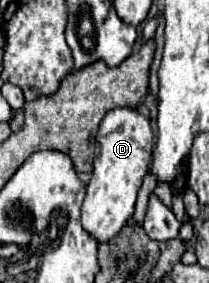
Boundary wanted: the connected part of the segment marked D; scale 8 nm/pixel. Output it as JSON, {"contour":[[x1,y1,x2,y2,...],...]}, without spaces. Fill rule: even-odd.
{"contour":[[116,108,108,112,96,136,96,154,92,180,82,204,82,228,100,244,110,242,122,226,132,218,142,178,152,162,154,132,150,120,132,108]]}

